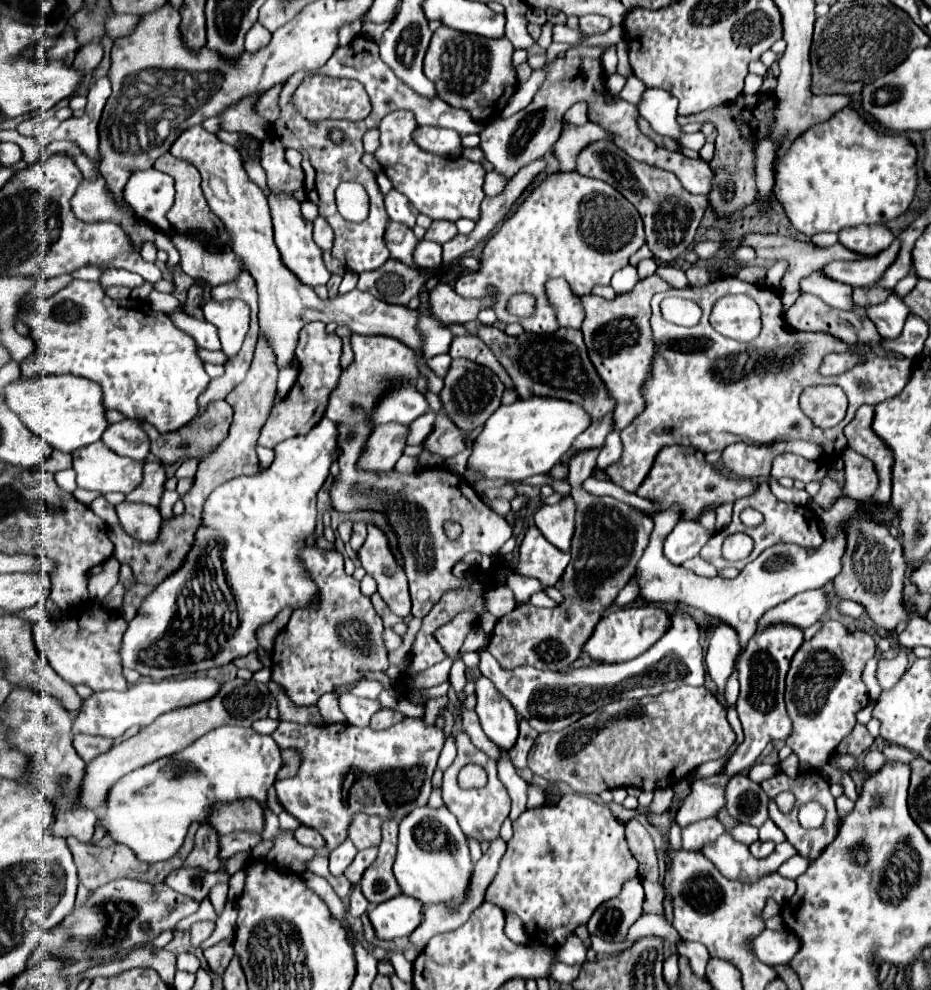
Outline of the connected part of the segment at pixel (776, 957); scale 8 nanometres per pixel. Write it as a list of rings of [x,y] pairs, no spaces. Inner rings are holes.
[[[762,930],[758,936],[748,938],[748,948],[760,962],[768,966],[778,966],[792,960],[796,950],[800,948],[800,940],[790,934],[790,930]]]

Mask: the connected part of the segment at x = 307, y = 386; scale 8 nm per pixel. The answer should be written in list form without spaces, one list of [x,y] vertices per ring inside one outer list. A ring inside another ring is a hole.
[[[310,322],[300,330],[300,340],[298,340],[298,348],[296,348],[296,358],[300,362],[298,380],[292,386],[290,394],[272,408],[272,412],[260,432],[258,446],[274,448],[276,444],[280,444],[292,436],[308,434],[310,428],[316,426],[318,420],[324,418],[328,394],[336,388],[338,376],[342,370],[340,354],[342,354],[342,342],[336,334],[326,332],[324,322]]]

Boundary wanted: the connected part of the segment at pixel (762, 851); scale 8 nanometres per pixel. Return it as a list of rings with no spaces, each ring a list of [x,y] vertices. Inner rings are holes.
[[[756,840],[756,842],[750,846],[750,852],[752,852],[756,858],[766,858],[772,850],[774,850],[774,842],[760,842],[760,840]]]

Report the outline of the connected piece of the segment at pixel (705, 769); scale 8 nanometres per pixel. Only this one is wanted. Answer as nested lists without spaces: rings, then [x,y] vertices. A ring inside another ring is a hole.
[[[733,744],[725,756],[722,758],[719,758],[717,760],[708,761],[706,763],[703,763],[699,767],[697,767],[695,776],[691,778],[692,782],[695,782],[696,780],[700,778],[705,778],[708,776],[712,776],[714,774],[717,774],[719,770],[722,768],[722,765],[734,754],[734,752],[737,749],[737,745]]]

